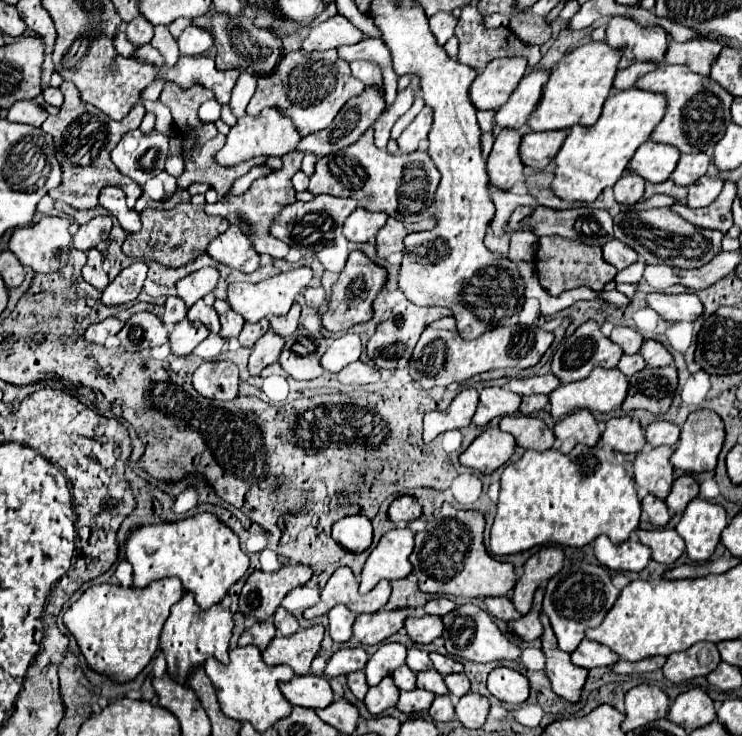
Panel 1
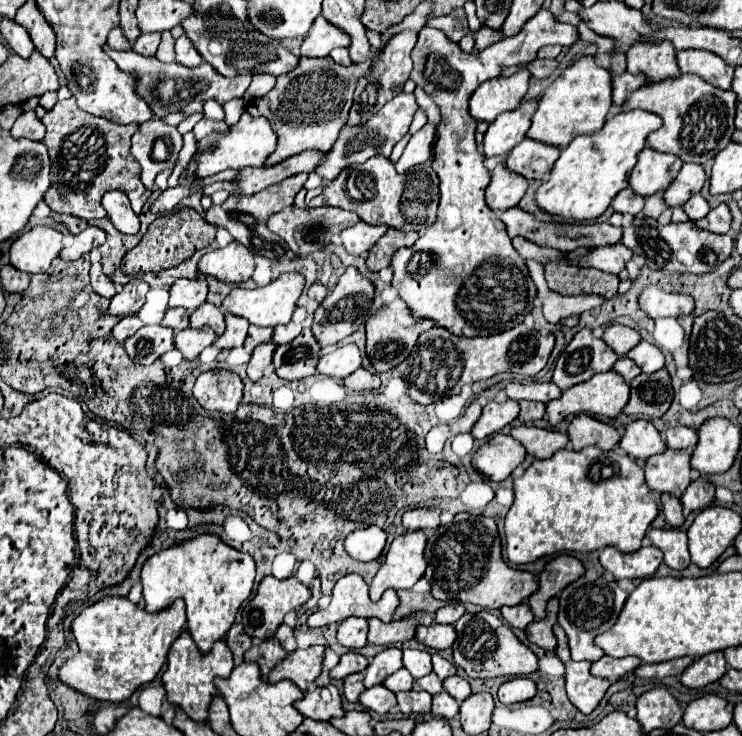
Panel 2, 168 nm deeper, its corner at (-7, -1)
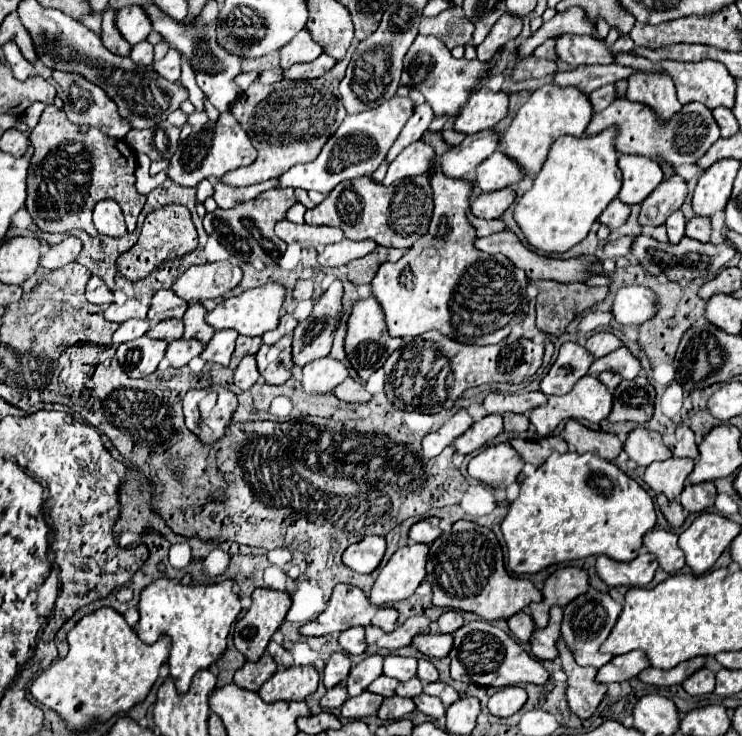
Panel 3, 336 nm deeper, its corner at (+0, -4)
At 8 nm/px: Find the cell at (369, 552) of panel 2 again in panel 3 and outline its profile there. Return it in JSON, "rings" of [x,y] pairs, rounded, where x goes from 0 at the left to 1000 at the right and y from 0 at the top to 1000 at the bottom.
{"rings":[[[492,730],[487,738],[468,743],[462,751],[462,765],[481,779],[503,779],[519,754],[516,730]]]}

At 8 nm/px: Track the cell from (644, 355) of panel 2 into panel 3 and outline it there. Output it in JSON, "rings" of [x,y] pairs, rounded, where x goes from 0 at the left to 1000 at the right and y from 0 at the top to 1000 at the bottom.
{"rings":[[[834,471],[832,477],[810,485],[810,488],[802,488],[791,504],[791,510],[799,510],[805,512],[807,507],[813,504],[826,504],[826,507],[834,507],[840,515],[856,515],[867,501],[861,496],[861,490],[848,480],[848,474],[842,471]]]}

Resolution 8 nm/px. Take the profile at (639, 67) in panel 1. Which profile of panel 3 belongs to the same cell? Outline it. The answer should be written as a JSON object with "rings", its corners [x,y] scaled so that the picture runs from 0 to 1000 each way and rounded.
{"rings":[[[815,115],[815,118],[810,118],[794,129],[799,151],[815,148],[826,135],[829,135],[829,115]]]}

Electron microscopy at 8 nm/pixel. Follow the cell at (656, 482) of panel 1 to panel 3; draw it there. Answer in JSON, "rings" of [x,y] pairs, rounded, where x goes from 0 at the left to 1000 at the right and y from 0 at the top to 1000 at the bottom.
{"rings":[[[904,621],[899,626],[883,626],[869,640],[869,656],[883,667],[894,670],[902,681],[910,681],[923,662],[929,643],[934,640],[934,624]]]}

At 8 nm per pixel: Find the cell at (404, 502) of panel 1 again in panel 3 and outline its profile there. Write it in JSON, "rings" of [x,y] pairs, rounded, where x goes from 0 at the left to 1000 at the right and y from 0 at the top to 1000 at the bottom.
{"rings":[[[575,702],[565,711],[559,711],[551,721],[551,732],[557,738],[584,738],[592,727],[594,727],[594,719],[592,719],[589,702]]]}

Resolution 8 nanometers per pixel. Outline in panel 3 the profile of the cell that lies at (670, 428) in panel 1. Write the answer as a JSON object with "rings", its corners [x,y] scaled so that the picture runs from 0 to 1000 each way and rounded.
{"rings":[[[918,577],[910,586],[910,602],[904,605],[904,613],[910,621],[929,621],[929,624],[939,624],[942,613],[939,613],[939,602],[937,602],[937,591],[929,580]]]}

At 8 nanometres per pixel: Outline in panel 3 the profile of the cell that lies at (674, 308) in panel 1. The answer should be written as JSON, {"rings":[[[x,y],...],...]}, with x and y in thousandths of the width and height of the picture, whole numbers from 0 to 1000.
{"rings":[[[867,387],[837,390],[829,401],[823,425],[837,442],[864,442],[885,423],[885,401]]]}

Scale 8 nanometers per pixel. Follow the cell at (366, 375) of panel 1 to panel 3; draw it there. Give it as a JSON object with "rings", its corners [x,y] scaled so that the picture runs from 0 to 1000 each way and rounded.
{"rings":[[[468,512],[465,520],[454,523],[449,529],[449,537],[465,548],[495,548],[500,542],[500,534],[495,534],[495,529],[473,512]]]}

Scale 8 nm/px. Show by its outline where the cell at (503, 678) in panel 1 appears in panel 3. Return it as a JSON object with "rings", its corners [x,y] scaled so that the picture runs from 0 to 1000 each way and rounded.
{"rings":[[[681,933],[673,936],[656,955],[659,969],[667,974],[689,974],[697,969],[710,952],[710,942],[702,933]]]}

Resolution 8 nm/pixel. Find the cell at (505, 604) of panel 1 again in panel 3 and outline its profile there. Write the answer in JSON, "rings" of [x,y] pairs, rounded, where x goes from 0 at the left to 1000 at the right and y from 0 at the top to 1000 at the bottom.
{"rings":[[[705,830],[702,836],[691,836],[691,841],[686,841],[683,846],[686,846],[689,860],[702,874],[710,874],[713,865],[716,865],[716,860],[718,860],[718,855],[721,855],[721,846],[718,846],[718,841],[716,841],[716,836],[710,830]]]}

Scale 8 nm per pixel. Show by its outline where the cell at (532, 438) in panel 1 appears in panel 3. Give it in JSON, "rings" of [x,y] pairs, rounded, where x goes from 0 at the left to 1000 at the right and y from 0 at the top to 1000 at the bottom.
{"rings":[[[735,594],[735,596],[726,596],[726,599],[689,596],[686,602],[697,610],[697,615],[705,621],[708,629],[716,629],[721,635],[729,635],[745,613],[751,613],[751,615],[764,613],[764,602],[761,602],[759,594]]]}

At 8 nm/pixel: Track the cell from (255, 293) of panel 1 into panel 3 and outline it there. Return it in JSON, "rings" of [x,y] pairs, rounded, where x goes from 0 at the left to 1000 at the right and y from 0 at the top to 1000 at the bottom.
{"rings":[[[360,385],[354,390],[344,390],[336,395],[327,395],[319,404],[306,404],[301,412],[295,412],[284,425],[279,425],[276,436],[290,447],[317,447],[322,455],[330,458],[352,458],[357,450],[365,450],[376,442],[376,423],[381,414],[384,393],[373,385]]]}

